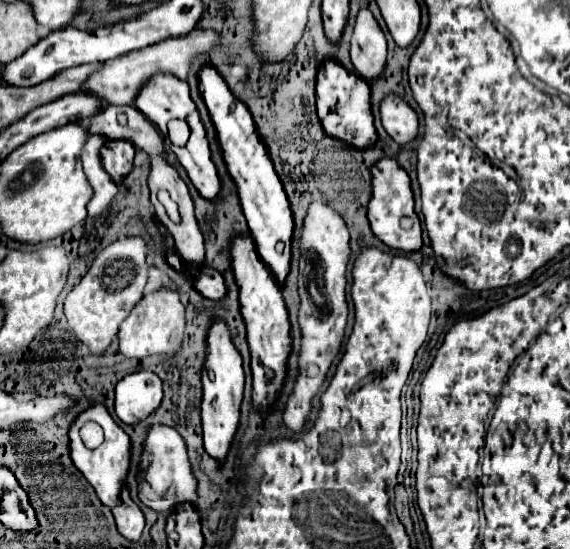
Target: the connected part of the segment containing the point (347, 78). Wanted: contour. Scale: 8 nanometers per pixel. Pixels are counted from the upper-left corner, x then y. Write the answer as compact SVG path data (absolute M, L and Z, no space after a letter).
M325 60L317 70L315 96L317 96L319 120L329 136L345 140L355 148L367 148L375 142L377 132L373 126L373 114L369 104L371 92L369 92L369 84L361 76L347 72L341 64L337 64L337 60Z

